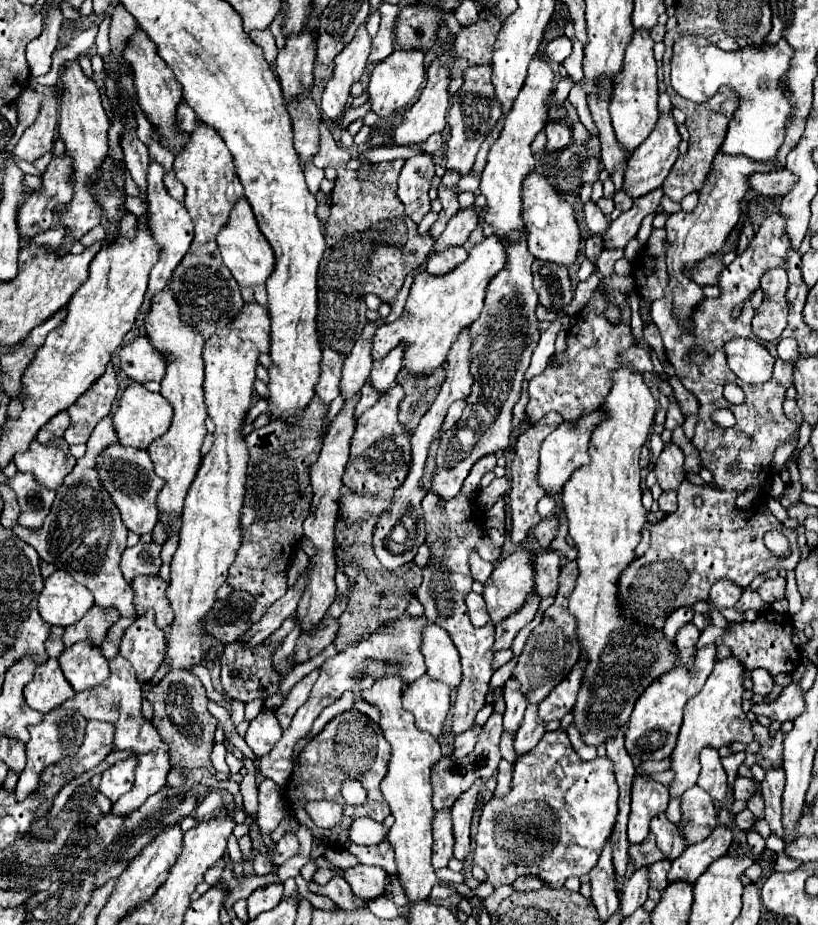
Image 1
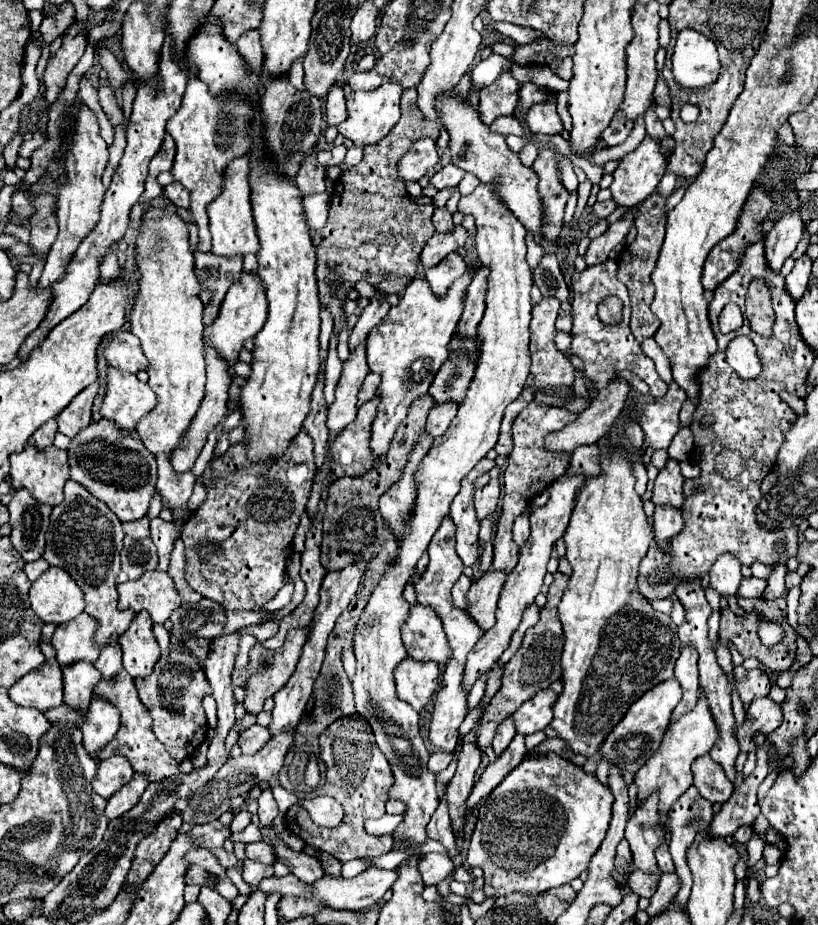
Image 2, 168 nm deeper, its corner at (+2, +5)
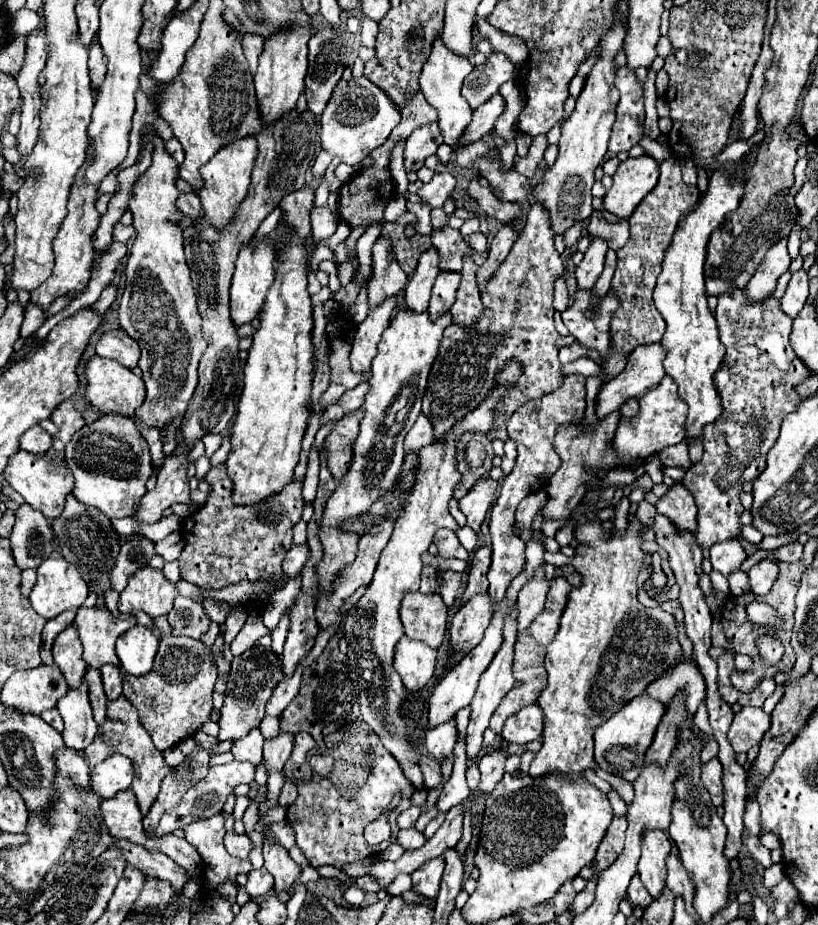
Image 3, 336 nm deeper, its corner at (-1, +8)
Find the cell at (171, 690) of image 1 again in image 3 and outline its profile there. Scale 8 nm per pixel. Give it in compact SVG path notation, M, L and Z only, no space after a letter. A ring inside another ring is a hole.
M161 635L159 651L151 673L143 677L123 675L123 697L133 703L139 713L139 721L151 735L153 745L159 751L179 745L185 737L195 735L213 709L213 687L217 679L217 667L211 659L211 649L189 637Z

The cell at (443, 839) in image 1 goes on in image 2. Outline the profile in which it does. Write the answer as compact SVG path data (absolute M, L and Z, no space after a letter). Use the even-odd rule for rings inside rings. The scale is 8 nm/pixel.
M430 852L430 854L424 854L418 868L420 868L424 884L430 886L430 884L438 884L440 880L450 878L454 872L454 862L444 854Z

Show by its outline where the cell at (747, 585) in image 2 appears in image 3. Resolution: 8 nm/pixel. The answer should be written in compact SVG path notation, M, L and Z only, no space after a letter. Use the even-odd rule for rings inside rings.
M735 571L727 577L727 583L729 583L729 591L731 595L743 595L749 591L749 577L747 573L743 571Z

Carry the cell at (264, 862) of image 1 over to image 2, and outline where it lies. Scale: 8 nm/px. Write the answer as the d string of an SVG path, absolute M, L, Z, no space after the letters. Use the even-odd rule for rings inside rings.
M246 860L244 862L244 880L252 886L252 890L258 888L258 882L264 878L264 876L272 876L274 874L274 868L272 866L266 866L266 864L260 864L256 860Z

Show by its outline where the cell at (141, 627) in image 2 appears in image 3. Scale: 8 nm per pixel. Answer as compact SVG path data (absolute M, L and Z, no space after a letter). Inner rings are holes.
M135 625L119 637L117 657L129 675L139 677L151 671L157 647L159 639L153 635L153 631L143 625Z

